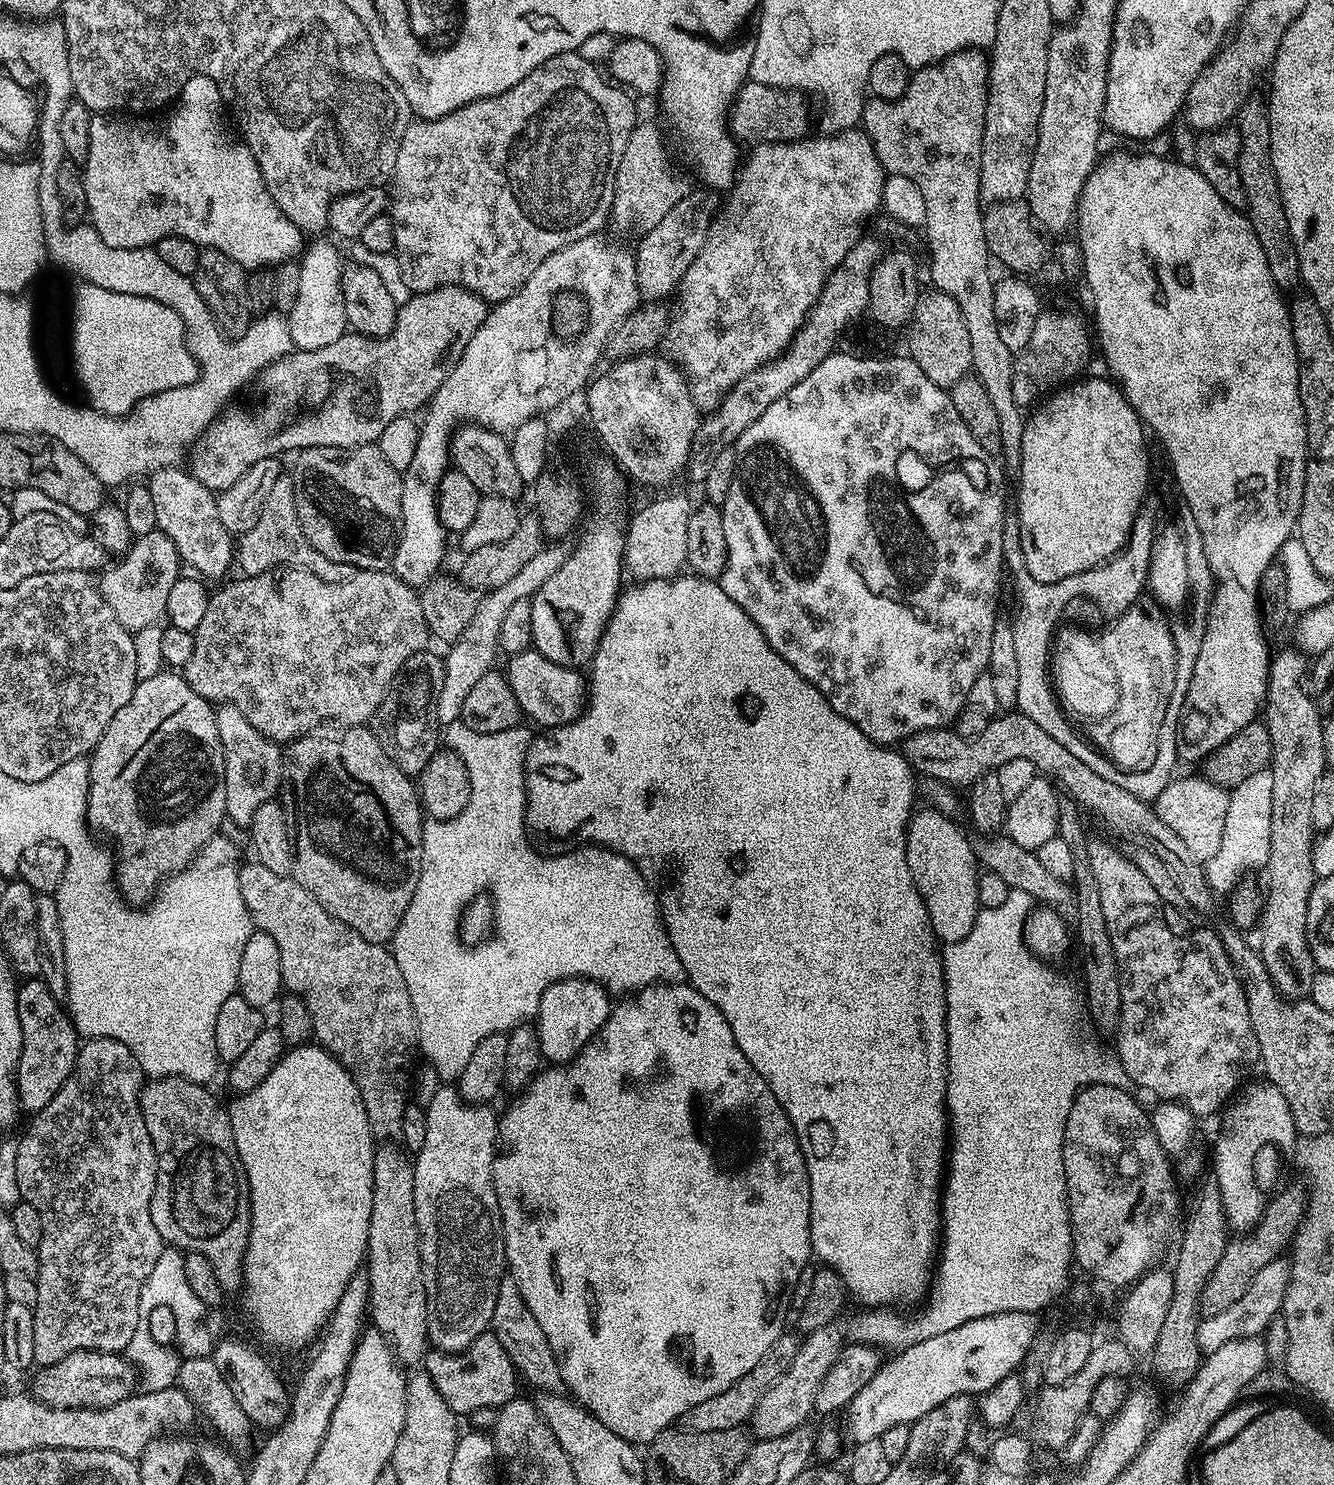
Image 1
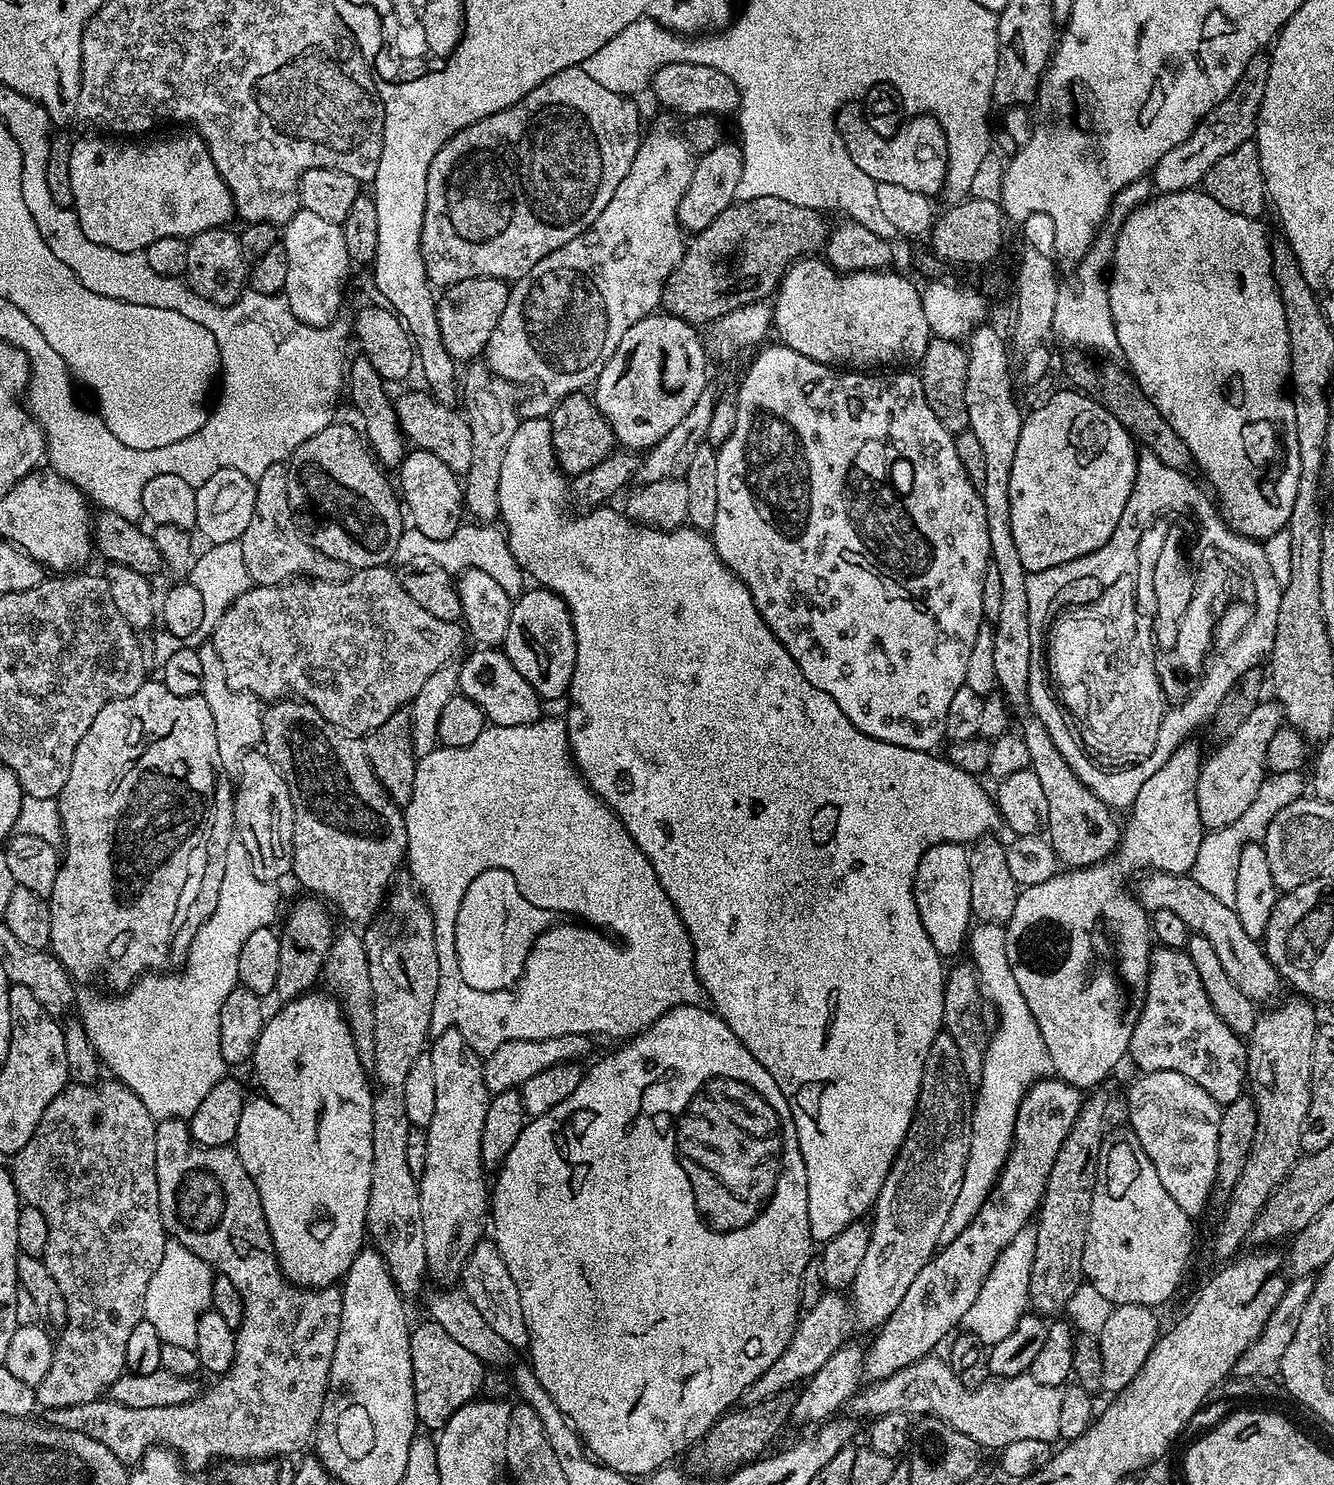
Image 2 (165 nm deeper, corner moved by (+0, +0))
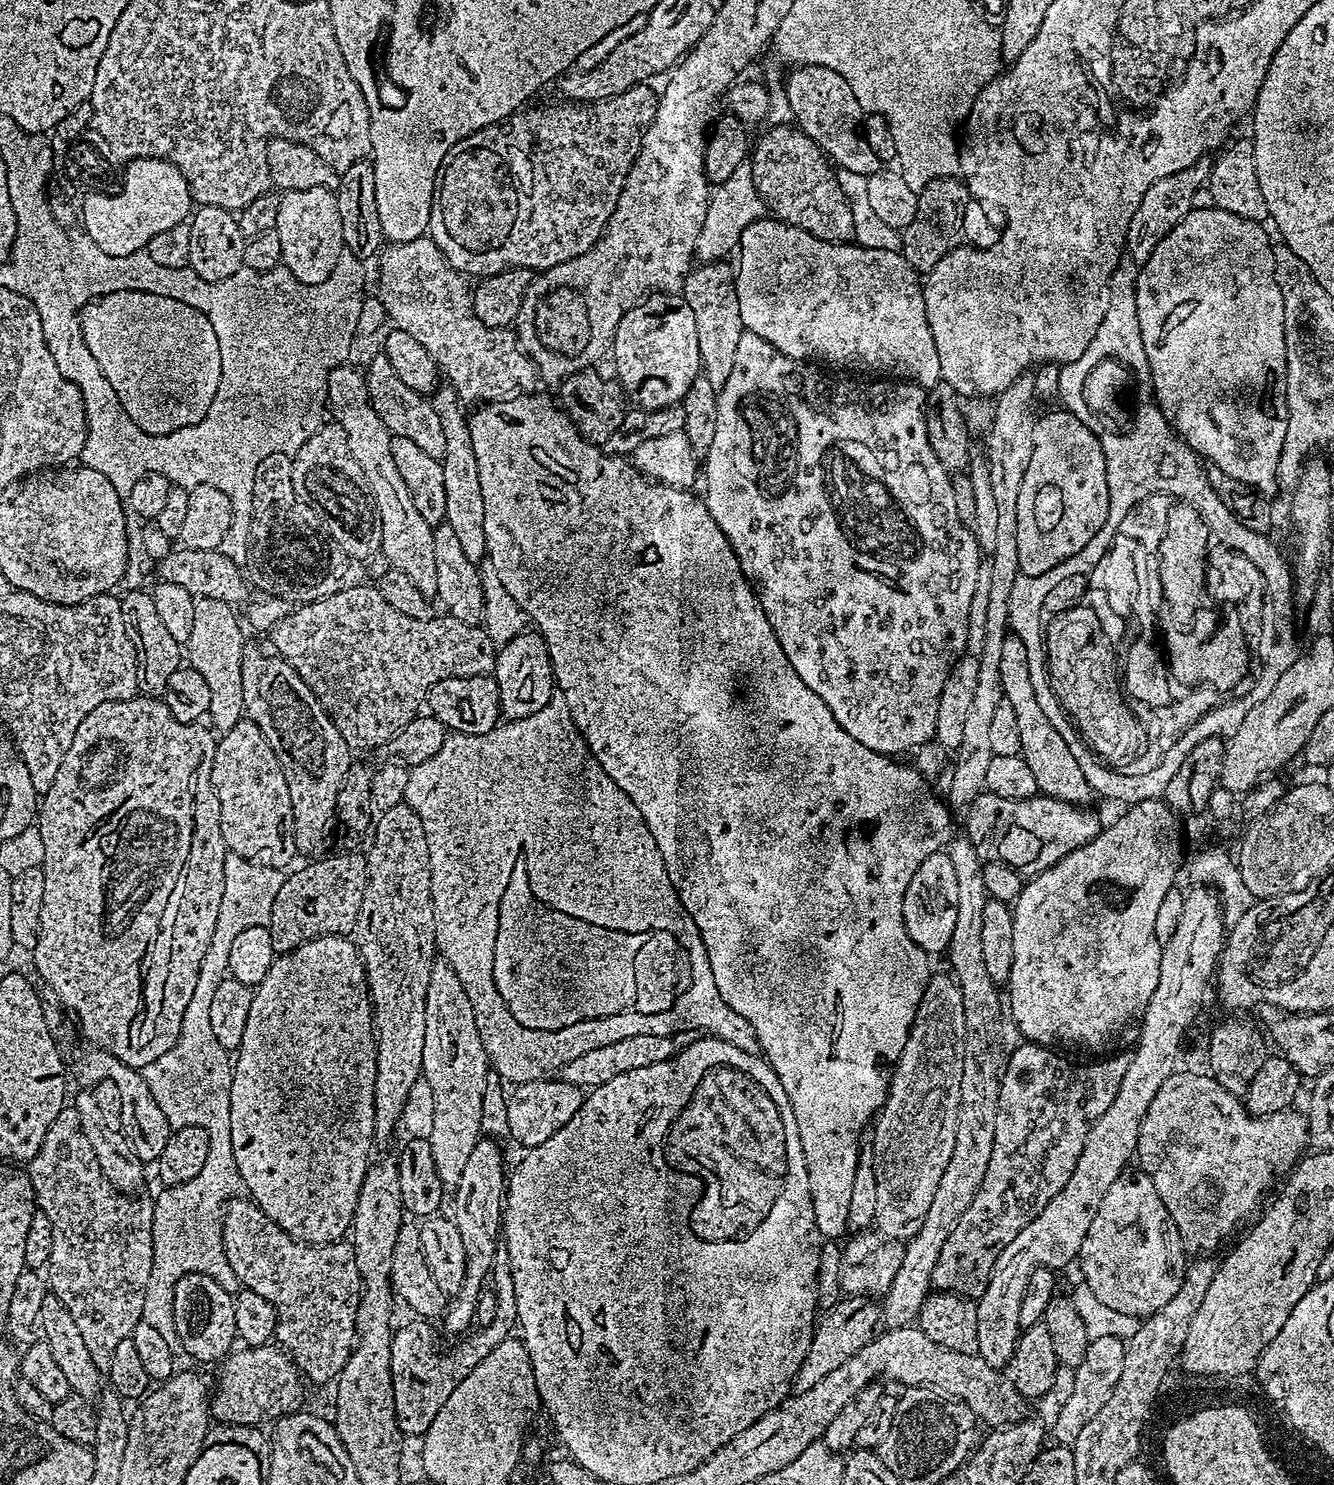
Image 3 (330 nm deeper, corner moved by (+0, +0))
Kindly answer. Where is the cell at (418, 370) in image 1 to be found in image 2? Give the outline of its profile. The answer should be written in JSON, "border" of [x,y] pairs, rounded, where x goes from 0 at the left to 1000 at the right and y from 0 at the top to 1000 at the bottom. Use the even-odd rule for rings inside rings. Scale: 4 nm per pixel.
{"border":[[[362,186],[337,191],[329,197],[327,203],[328,222],[331,224],[334,236],[343,244],[356,243],[365,234],[367,225],[370,225],[370,220],[373,220],[376,209],[379,209],[382,196],[382,192],[379,189]]]}

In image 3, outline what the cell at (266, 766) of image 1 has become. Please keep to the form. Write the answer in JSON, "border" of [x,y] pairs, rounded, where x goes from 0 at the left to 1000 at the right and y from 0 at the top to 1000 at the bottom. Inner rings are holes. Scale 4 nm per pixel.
{"border":[[[151,402],[145,408],[145,422],[139,434],[139,444],[143,450],[148,451],[157,462],[157,478],[155,484],[160,491],[174,490],[184,481],[181,473],[181,440],[184,429],[180,424],[178,410],[163,403]]]}

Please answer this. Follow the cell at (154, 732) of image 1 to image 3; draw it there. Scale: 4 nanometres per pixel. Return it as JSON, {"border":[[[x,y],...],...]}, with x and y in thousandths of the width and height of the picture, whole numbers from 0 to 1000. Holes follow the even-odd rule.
{"border":[[[103,467],[97,471],[76,473],[76,475],[70,475],[70,478],[67,478],[64,484],[61,484],[61,489],[58,489],[58,492],[55,494],[55,500],[52,500],[52,505],[49,505],[49,510],[46,510],[46,516],[40,523],[40,529],[37,529],[37,532],[32,534],[28,541],[28,557],[31,562],[31,568],[34,569],[34,578],[31,582],[34,591],[34,602],[31,602],[31,621],[28,626],[28,634],[22,641],[25,648],[27,648],[27,655],[33,659],[34,664],[45,673],[43,673],[44,678],[55,683],[56,689],[62,700],[63,698],[66,700],[67,704],[71,704],[75,701],[75,692],[78,692],[78,698],[87,698],[87,700],[93,700],[93,692],[100,692],[103,677],[108,665],[105,648],[117,630],[114,642],[111,644],[111,658],[108,660],[109,664],[114,665],[111,668],[111,682],[108,684],[108,690],[103,692],[102,710],[106,712],[107,717],[114,716],[115,708],[122,707],[133,702],[138,684],[142,681],[147,673],[148,656],[151,653],[157,632],[160,632],[160,624],[163,624],[163,613],[166,613],[166,599],[169,599],[168,581],[172,574],[166,564],[166,543],[159,529],[159,512],[155,510],[156,508],[162,505],[163,496],[155,490],[153,491],[153,489],[150,486],[133,486],[133,484],[127,481],[122,471],[110,467]]]}

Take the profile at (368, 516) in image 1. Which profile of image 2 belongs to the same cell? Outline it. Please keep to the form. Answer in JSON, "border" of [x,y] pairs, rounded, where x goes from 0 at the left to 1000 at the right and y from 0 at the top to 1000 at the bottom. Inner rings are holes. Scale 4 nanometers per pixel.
{"border":[[[255,285],[245,286],[238,290],[238,292],[235,292],[235,295],[229,295],[229,298],[226,298],[223,303],[216,308],[216,335],[220,343],[231,349],[234,355],[233,365],[238,370],[241,370],[241,373],[253,376],[253,378],[259,378],[265,384],[286,382],[293,378],[298,368],[298,364],[304,355],[304,347],[295,327],[294,329],[291,327],[286,313],[277,304],[271,289]]]}

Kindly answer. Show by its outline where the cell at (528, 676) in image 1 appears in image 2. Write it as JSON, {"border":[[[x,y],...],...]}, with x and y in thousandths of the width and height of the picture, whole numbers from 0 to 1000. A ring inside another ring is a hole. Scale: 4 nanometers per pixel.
{"border":[[[374,436],[356,437],[348,445],[343,448],[344,468],[350,471],[355,471],[363,479],[363,484],[367,488],[376,490],[376,489],[391,489],[400,488],[406,484],[406,472],[400,462],[385,451],[385,446]]]}

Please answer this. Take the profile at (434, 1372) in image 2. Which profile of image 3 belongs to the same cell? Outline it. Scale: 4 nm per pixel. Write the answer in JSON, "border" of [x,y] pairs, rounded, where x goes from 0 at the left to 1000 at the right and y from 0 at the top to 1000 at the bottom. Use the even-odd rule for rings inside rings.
{"border":[[[375,863],[372,867],[372,887],[364,893],[361,897],[355,896],[347,901],[342,901],[340,905],[335,905],[334,900],[329,896],[323,894],[322,890],[318,888],[309,888],[307,892],[296,895],[294,898],[292,908],[294,925],[294,935],[295,936],[295,951],[298,958],[301,968],[317,968],[322,963],[322,958],[331,947],[334,947],[334,941],[340,939],[343,931],[373,906],[373,904],[382,902],[381,897],[388,894],[387,875],[385,866],[382,863]],[[357,897],[357,898],[356,898]],[[355,899],[355,900],[354,900]],[[330,900],[331,900],[330,900]],[[349,902],[349,902],[348,902]]]}

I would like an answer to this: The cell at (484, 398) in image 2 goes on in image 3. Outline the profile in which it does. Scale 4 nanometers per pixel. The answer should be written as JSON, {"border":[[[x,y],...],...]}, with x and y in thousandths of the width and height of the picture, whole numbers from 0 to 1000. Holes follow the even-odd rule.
{"border":[[[319,158],[301,164],[292,164],[284,170],[284,175],[285,205],[288,207],[289,211],[294,215],[293,220],[304,222],[304,225],[310,225],[310,228],[313,228],[313,230],[322,236],[325,244],[337,257],[346,270],[368,271],[379,269],[385,265],[399,265],[403,263],[402,244],[393,238],[386,223],[383,220],[368,221],[361,217],[361,214],[358,214],[354,205],[355,195],[352,189],[347,183],[334,176],[331,168],[328,168],[323,159]]]}

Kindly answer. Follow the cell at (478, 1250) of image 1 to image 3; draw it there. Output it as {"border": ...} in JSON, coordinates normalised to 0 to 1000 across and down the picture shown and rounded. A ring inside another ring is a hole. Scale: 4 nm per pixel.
{"border":[[[332,648],[325,648],[322,653],[322,664],[319,667],[319,704],[316,704],[316,727],[324,735],[324,763],[319,767],[325,774],[325,785],[328,785],[328,793],[334,799],[340,799],[346,793],[346,787],[355,772],[361,767],[361,734],[364,734],[364,726],[367,721],[366,710],[361,704],[355,677],[346,664],[345,657]]]}

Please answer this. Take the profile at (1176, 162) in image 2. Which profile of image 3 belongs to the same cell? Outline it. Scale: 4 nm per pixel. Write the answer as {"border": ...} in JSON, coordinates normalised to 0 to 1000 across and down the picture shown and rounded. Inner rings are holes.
{"border":[[[903,106],[889,114],[883,114],[883,117],[877,117],[877,120],[868,120],[868,123],[865,123],[865,125],[859,128],[856,136],[853,136],[853,141],[850,141],[850,147],[847,147],[844,158],[845,174],[849,175],[852,179],[858,178],[862,171],[865,171],[865,166],[868,166],[868,163],[871,163],[871,160],[877,158],[877,155],[894,142],[897,137],[897,129],[899,127],[900,129],[905,125],[908,116],[909,108]]]}

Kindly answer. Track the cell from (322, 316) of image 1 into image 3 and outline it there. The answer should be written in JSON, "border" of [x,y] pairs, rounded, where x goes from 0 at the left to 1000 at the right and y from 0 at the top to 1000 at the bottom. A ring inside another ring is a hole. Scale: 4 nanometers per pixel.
{"border":[[[247,127],[220,128],[210,132],[207,150],[208,160],[211,160],[211,178],[223,187],[223,190],[238,191],[244,190],[253,179],[253,174],[259,170],[256,160],[256,147],[253,144],[252,130]]]}

